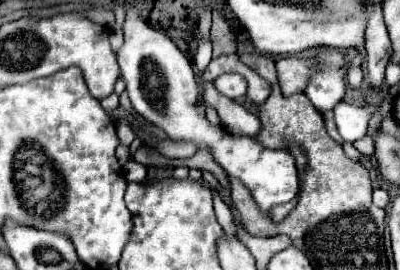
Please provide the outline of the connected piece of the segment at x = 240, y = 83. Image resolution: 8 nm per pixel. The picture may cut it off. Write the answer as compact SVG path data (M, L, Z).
M226 73L226 75L220 75L216 81L214 81L214 87L226 95L228 99L238 99L242 95L246 95L246 79L236 75L236 73Z

